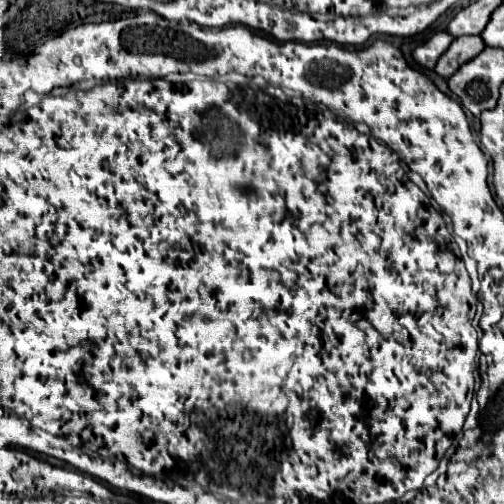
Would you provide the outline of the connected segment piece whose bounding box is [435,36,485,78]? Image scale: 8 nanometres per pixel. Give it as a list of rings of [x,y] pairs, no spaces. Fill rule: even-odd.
[[[467,36],[467,38],[455,38],[455,42],[445,50],[445,54],[439,58],[435,72],[439,76],[451,78],[465,62],[475,58],[485,48],[485,42],[481,36]]]

